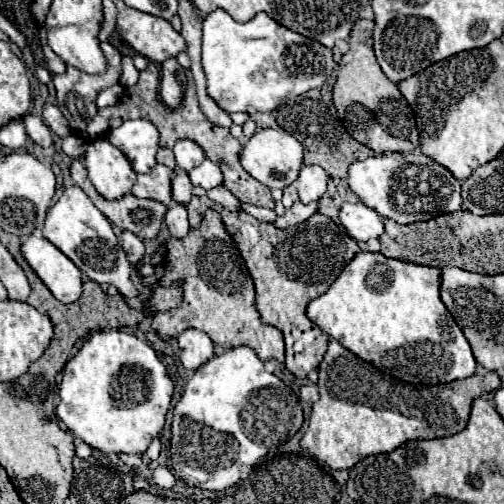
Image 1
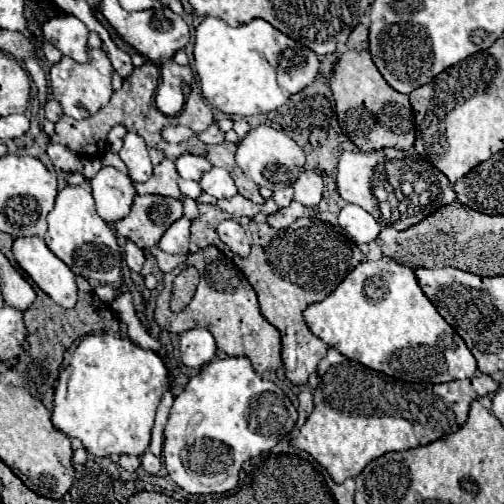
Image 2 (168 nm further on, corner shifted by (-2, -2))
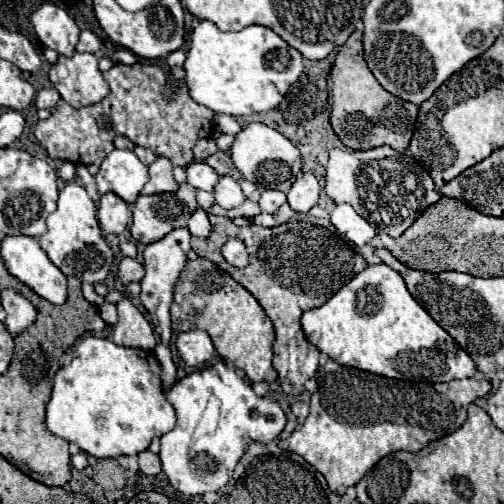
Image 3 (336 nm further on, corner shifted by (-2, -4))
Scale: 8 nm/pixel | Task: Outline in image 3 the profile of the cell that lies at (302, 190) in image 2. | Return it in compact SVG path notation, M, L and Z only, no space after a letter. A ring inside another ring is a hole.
M311 173L297 175L297 179L293 181L289 189L291 209L297 213L307 213L313 205L317 205L317 201L319 201L319 183L315 175Z

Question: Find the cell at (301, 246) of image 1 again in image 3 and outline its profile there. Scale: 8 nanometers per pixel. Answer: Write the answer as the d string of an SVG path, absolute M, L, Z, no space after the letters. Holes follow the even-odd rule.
M211 215L209 221L213 225L213 233L207 239L193 237L193 251L199 257L217 263L259 301L275 327L273 367L279 373L281 387L289 395L301 395L305 381L311 379L319 367L319 351L305 339L299 325L301 313L327 303L347 281L351 281L367 267L367 261L353 249L349 241L345 241L337 233L305 221L289 221L273 229L265 229L255 223L237 227L231 219L215 215ZM229 237L237 237L245 243L249 251L249 265L245 269L229 265L221 255L221 245Z

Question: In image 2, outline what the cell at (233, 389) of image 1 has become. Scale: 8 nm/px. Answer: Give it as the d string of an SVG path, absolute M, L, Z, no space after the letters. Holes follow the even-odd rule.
M247 357L213 359L175 397L165 427L165 467L187 493L231 491L237 487L241 465L275 447L295 423L297 409L289 397L275 383L263 381Z

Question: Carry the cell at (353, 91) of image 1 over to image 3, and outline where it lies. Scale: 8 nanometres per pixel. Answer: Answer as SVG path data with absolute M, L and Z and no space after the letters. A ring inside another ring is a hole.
M359 31L351 33L347 43L335 57L335 63L331 69L331 93L333 93L331 127L345 147L373 149L373 147L389 145L399 153L403 153L409 147L419 107L409 101L397 99L389 91L385 91L377 83L377 79L373 79L373 73L369 71L363 59Z

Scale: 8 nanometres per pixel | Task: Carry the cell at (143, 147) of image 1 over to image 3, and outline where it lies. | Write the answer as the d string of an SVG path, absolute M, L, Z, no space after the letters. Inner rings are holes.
M113 149L101 163L101 171L95 179L101 195L115 193L117 197L125 199L127 205L133 205L141 195L141 189L147 183L149 175L147 167L133 151Z

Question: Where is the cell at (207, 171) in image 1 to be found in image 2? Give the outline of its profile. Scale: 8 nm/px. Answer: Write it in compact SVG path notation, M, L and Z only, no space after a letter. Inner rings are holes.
M213 167L211 171L205 173L205 177L201 177L199 181L201 189L217 199L229 199L233 195L237 195L237 187L229 175L227 169L221 167Z

